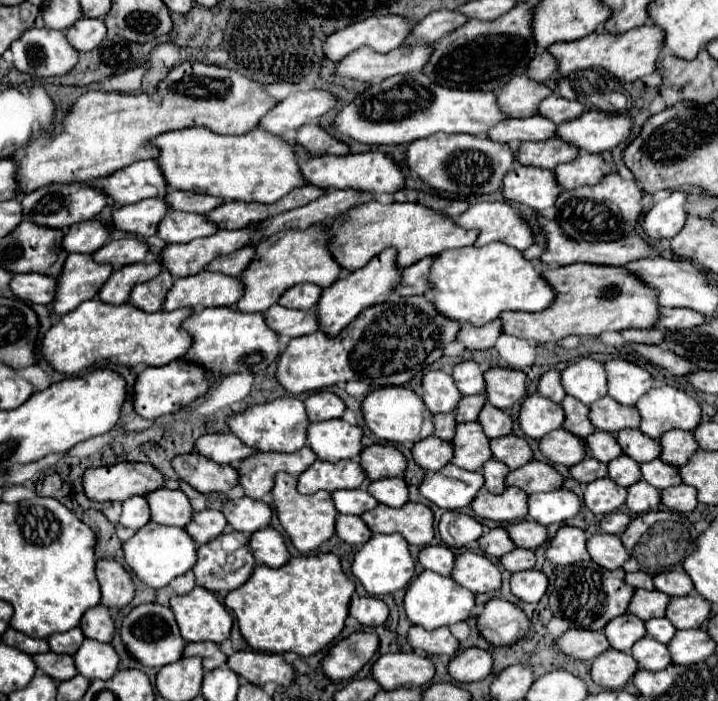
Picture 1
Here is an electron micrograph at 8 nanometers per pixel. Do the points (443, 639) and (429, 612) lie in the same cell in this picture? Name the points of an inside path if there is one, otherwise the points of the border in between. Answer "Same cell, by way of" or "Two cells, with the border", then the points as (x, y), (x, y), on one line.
Two cells, with the border (412, 624), (419, 625), (420, 627), (423, 627), (427, 630), (434, 630), (438, 629), (438, 627), (449, 626)

